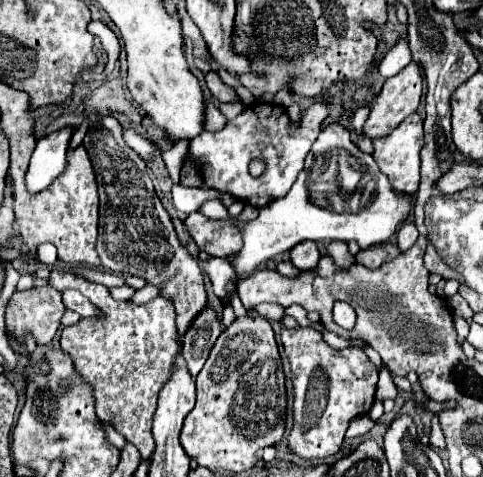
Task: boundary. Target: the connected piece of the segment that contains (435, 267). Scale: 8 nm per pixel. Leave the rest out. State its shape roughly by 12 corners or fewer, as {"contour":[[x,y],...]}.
{"contour":[[434,248],[426,250],[424,266],[442,278],[458,278],[454,270],[442,264]]}

